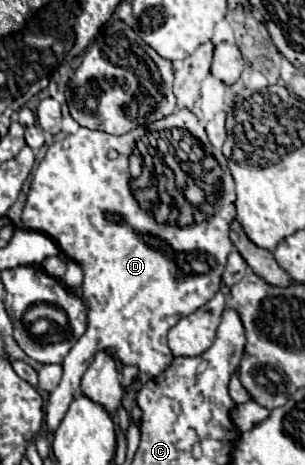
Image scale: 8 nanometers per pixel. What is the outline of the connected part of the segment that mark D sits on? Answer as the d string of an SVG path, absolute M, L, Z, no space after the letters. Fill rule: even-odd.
M80 128L76 134L66 136L64 140L54 142L48 150L44 160L32 174L28 198L22 210L22 226L28 230L42 232L58 242L58 248L76 264L82 266L84 284L82 284L82 298L88 306L88 330L86 334L72 346L68 356L64 358L64 374L58 388L50 394L46 404L46 428L54 432L62 422L62 416L68 412L72 400L80 394L80 380L98 350L114 350L118 360L126 366L136 366L138 376L130 384L132 392L138 392L148 380L156 378L164 372L172 362L172 350L168 348L166 334L168 330L190 312L196 312L202 304L206 304L222 286L222 272L226 266L228 254L234 250L230 242L230 224L236 220L235 182L230 172L225 170L220 178L221 197L214 206L215 211L208 221L194 223L184 227L174 224L156 222L148 210L140 208L138 200L130 188L130 170L128 158L136 148L136 140L144 136L144 128L136 128L134 132L122 136L110 136L100 130ZM188 256L202 258L208 266L206 272L184 272L176 260L188 260Z

